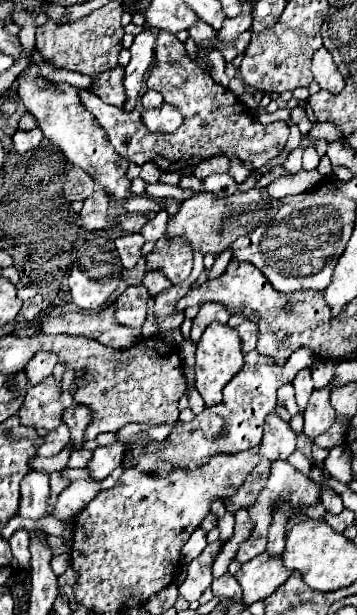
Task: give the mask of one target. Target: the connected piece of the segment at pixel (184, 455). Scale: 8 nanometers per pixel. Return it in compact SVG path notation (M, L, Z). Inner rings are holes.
M301 348L301 350L293 352L293 354L289 356L289 360L287 360L283 366L275 364L275 360L273 360L271 356L263 356L263 354L259 354L257 350L253 350L251 354L245 354L245 364L243 364L243 368L241 368L241 370L235 374L235 378L223 388L223 400L221 400L219 404L215 404L215 406L211 406L211 408L205 408L205 410L203 410L201 414L197 414L191 422L177 422L177 424L173 424L173 430L171 430L169 436L165 438L165 446L163 446L163 448L151 450L151 446L157 444L157 442L145 440L145 438L131 438L131 440L127 440L129 446L127 446L127 454L125 454L123 462L121 462L121 468L125 468L125 470L127 470L127 468L133 468L133 470L137 470L137 472L155 474L157 462L159 462L159 460L165 460L165 462L169 462L169 464L173 466L173 470L189 470L189 468L203 466L213 454L221 454L221 452L229 452L229 454L231 454L231 452L245 452L245 450L255 448L255 446L261 442L261 438L263 438L263 422L265 422L265 416L267 416L269 412L273 412L275 406L277 406L277 390L279 390L279 386L291 382L299 370L309 368L311 364L313 364L313 356L311 356L311 350L307 350L307 348Z

